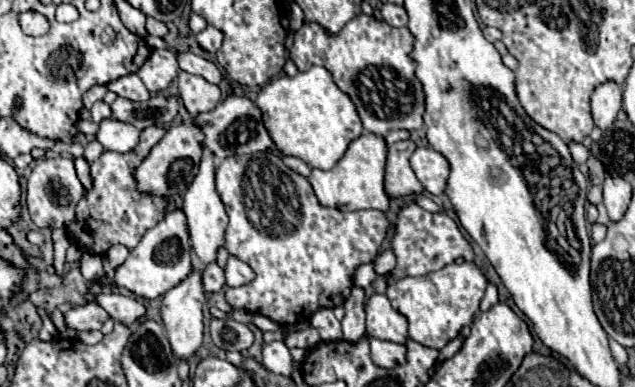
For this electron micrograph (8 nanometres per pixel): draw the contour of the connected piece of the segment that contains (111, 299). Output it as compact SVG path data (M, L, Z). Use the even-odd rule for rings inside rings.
M100 293L96 301L108 311L108 315L122 325L132 325L136 319L146 315L146 307L136 297L124 297L116 293Z

